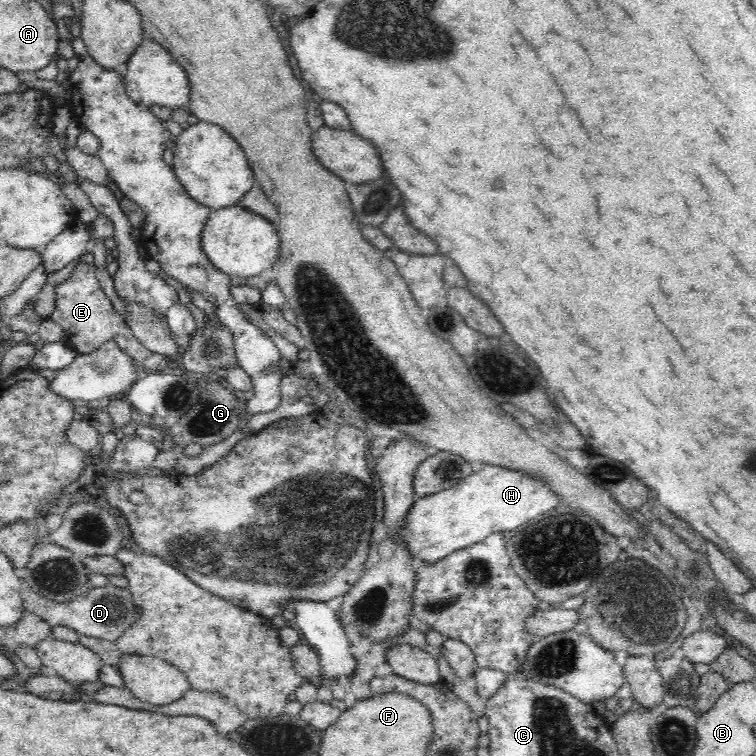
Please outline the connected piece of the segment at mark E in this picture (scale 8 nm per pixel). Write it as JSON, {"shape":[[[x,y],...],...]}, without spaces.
{"shape":[[[80,263],[80,266],[74,270],[74,274],[64,284],[56,287],[56,294],[56,308],[49,318],[64,329],[64,340],[78,353],[92,353],[98,351],[102,344],[115,341],[125,354],[133,358],[136,366],[143,369],[144,373],[165,372],[173,365],[169,356],[150,351],[134,337],[132,329],[116,312],[104,290],[100,287],[96,279],[94,264]]]}

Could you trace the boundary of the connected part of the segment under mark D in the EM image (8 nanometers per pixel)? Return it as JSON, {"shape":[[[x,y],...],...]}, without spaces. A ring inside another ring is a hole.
{"shape":[[[109,583],[102,587],[94,587],[90,592],[77,596],[74,600],[59,603],[23,587],[20,588],[20,597],[25,610],[37,614],[52,627],[63,624],[73,628],[80,635],[104,638],[110,642],[115,642],[126,628],[130,628],[137,616],[128,589],[121,589]]]}

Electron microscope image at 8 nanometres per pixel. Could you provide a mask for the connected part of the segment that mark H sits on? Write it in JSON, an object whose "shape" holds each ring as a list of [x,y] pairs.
{"shape":[[[482,463],[476,472],[456,486],[416,499],[407,516],[407,530],[403,532],[407,547],[416,563],[424,560],[436,562],[449,553],[484,540],[492,533],[514,530],[542,512],[560,506],[562,496],[547,481],[540,474]]]}

